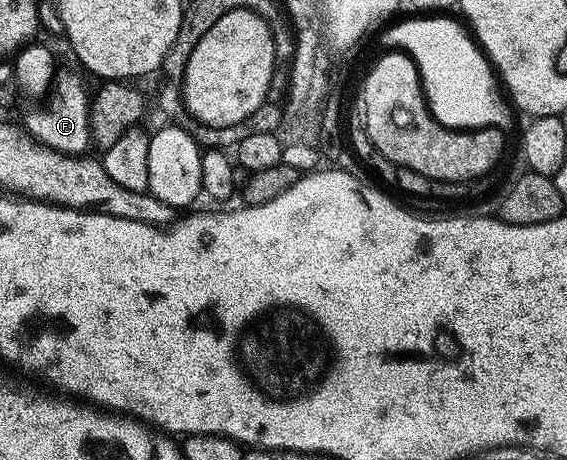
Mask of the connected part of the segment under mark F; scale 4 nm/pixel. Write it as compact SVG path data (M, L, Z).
M59 68L55 72L52 84L52 96L54 95L54 98L51 101L44 102L43 105L36 106L35 109L28 110L23 115L20 125L30 137L38 141L39 144L46 145L52 151L69 155L82 155L87 152L85 149L91 148L92 145L90 133L90 98L92 93L89 88L86 90L85 79L87 80L87 78L77 68L74 69Z

